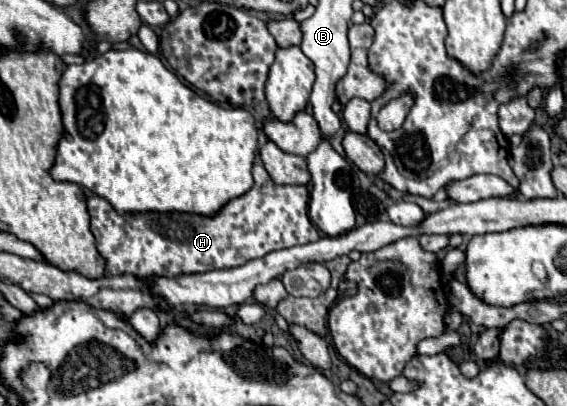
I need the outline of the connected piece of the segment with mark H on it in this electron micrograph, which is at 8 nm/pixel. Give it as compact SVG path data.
M261 164L253 166L253 188L229 200L217 214L201 216L191 212L131 212L119 214L101 196L87 200L91 232L99 254L105 258L105 272L111 276L179 276L199 274L215 268L235 268L249 260L263 258L273 250L315 242L317 226L309 220L305 186L275 184Z

